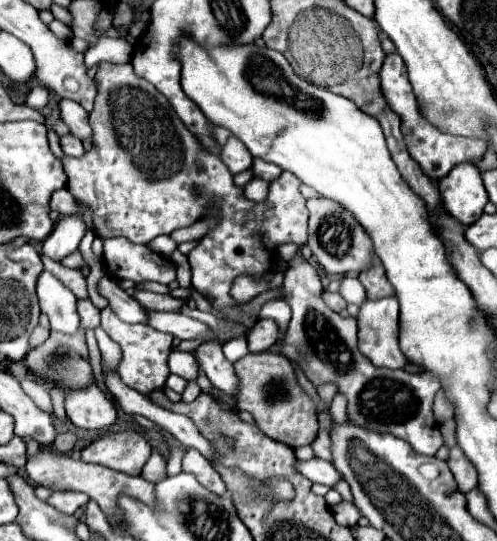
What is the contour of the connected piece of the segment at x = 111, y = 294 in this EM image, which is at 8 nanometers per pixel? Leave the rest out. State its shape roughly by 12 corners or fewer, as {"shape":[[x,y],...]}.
{"shape":[[104,275],[98,293],[126,323],[146,323],[148,311]]}

